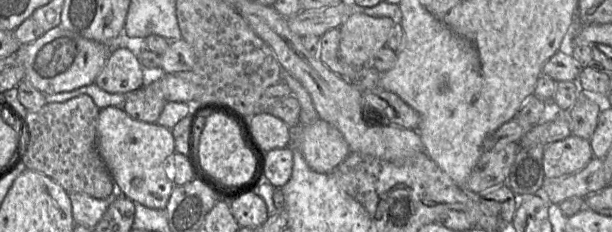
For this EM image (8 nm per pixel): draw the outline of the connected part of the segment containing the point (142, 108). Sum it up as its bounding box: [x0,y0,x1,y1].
[122,84,166,123]

